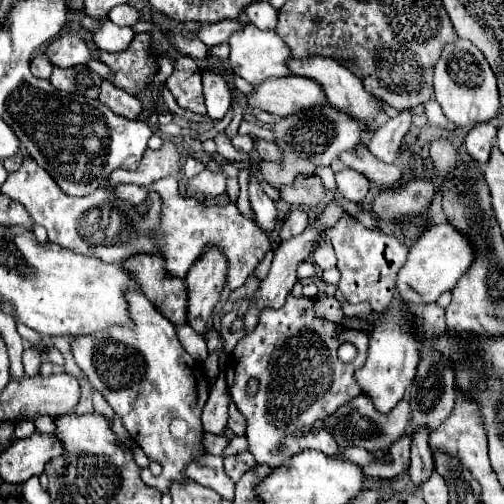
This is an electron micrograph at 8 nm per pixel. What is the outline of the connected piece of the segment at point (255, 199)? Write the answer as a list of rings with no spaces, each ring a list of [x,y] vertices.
[[[251,171],[251,177],[249,177],[249,203],[255,213],[255,225],[261,231],[271,233],[277,225],[277,207],[275,207],[275,201],[269,199],[267,193],[259,187],[255,171]]]

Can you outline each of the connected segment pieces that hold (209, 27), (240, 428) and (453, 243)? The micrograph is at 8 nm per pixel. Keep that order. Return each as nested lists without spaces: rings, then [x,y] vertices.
[[[219,21],[219,23],[205,23],[199,25],[197,31],[193,31],[207,47],[225,43],[229,39],[229,33],[233,33],[233,29],[239,29],[239,21]]]
[[[229,409],[229,419],[227,419],[227,427],[235,433],[235,435],[245,435],[245,417],[239,417],[237,409]]]
[[[439,223],[427,227],[419,239],[409,247],[409,257],[405,265],[399,269],[395,279],[395,293],[401,301],[409,305],[425,305],[437,301],[443,291],[451,291],[457,283],[457,277],[465,273],[469,263],[473,261],[473,249],[467,239],[457,235],[457,231],[449,223]]]

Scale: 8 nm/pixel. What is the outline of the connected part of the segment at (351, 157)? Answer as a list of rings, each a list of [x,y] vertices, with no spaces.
[[[365,145],[361,149],[353,149],[353,153],[343,153],[341,161],[343,161],[343,165],[365,175],[373,185],[377,185],[381,189],[393,187],[403,175],[403,169],[399,165],[387,165],[387,163],[379,161],[377,157],[373,157],[369,153],[369,149]]]

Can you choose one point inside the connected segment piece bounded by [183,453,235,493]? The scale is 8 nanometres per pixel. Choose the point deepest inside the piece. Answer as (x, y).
(206, 470)

